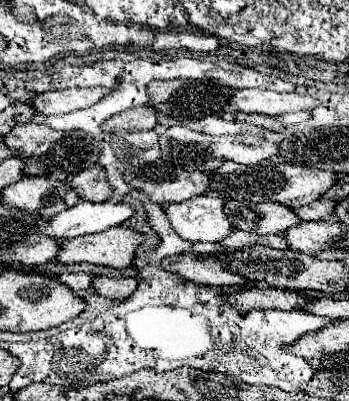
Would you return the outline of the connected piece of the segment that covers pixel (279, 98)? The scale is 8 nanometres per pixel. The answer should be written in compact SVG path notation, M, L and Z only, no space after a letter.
M239 89L229 101L229 109L241 113L261 113L261 115L281 115L289 111L301 111L315 107L317 101L309 95L297 93L275 93L267 89Z

